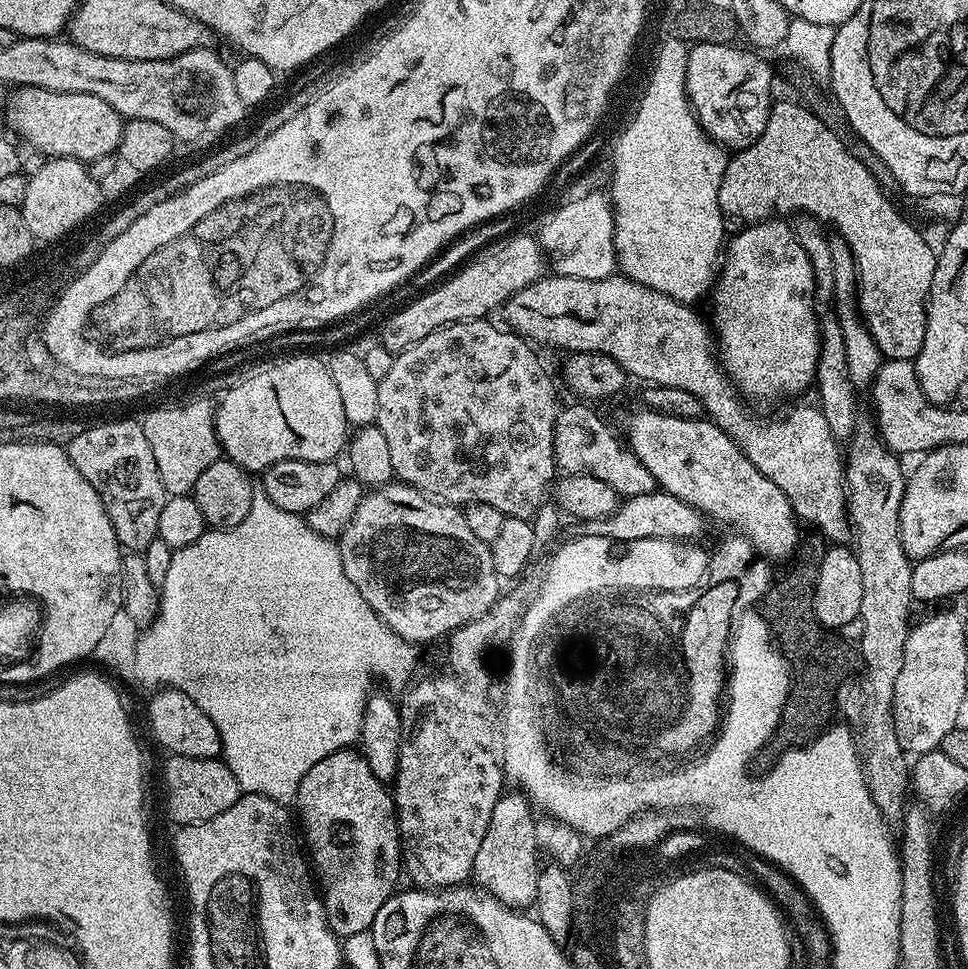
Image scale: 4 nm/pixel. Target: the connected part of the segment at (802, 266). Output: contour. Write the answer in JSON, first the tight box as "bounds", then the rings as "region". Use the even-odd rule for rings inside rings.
{"bounds":[710,218,820,401],"region":[[[780,218],[749,223],[736,237],[727,241],[722,267],[710,288],[712,316],[710,327],[718,345],[718,363],[725,376],[745,401],[772,400],[775,396],[796,396],[816,379],[820,334],[812,309],[815,286],[810,258],[796,241],[788,222]]]}

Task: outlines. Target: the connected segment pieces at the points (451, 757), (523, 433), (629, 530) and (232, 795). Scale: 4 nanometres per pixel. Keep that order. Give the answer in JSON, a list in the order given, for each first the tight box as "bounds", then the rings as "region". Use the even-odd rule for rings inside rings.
[{"bounds":[390,595,526,890],"region":[[[501,595],[493,604],[492,610],[477,620],[470,621],[457,628],[451,636],[447,637],[448,649],[444,652],[444,665],[440,672],[432,672],[421,680],[413,679],[407,685],[404,700],[399,701],[400,705],[400,753],[398,754],[398,770],[396,779],[391,785],[390,791],[393,800],[396,801],[396,821],[400,823],[400,850],[401,861],[406,876],[410,876],[415,887],[422,890],[433,888],[455,887],[465,883],[470,877],[473,868],[474,857],[478,854],[478,846],[486,835],[487,826],[490,824],[491,814],[494,813],[494,806],[499,802],[502,793],[505,791],[506,777],[502,769],[501,761],[498,759],[498,716],[492,713],[492,704],[488,701],[488,695],[492,692],[492,672],[488,669],[488,651],[496,640],[499,632],[511,633],[512,629],[520,622],[520,615],[526,607],[525,597]]]},{"bounds":[375,318,558,520],"region":[[[485,318],[448,324],[444,328],[434,330],[434,334],[426,334],[426,338],[414,342],[414,346],[395,353],[396,361],[394,366],[390,366],[390,374],[386,374],[386,378],[378,382],[378,410],[375,425],[382,430],[386,443],[390,445],[390,462],[394,462],[394,476],[399,483],[409,484],[411,488],[431,496],[433,500],[439,500],[441,504],[467,506],[486,502],[486,506],[494,506],[494,510],[498,510],[503,516],[528,520],[535,516],[541,504],[545,503],[547,496],[544,495],[547,492],[549,495],[550,485],[558,472],[554,454],[554,422],[558,411],[556,388],[552,385],[543,362],[536,357],[537,349],[524,337],[503,327],[495,328],[490,321],[491,319]]]},{"bounds":[586,490,706,542],"region":[[[657,490],[650,494],[638,494],[621,499],[615,512],[611,512],[604,520],[587,521],[586,528],[591,535],[604,536],[610,542],[617,542],[616,540],[631,542],[638,539],[681,542],[680,540],[688,540],[691,536],[699,537],[705,531],[704,523],[706,517],[703,512],[674,498],[669,492]]]},{"bounds":[164,756,242,825],"region":[[[185,756],[167,757],[164,764],[164,800],[168,803],[168,816],[173,825],[197,824],[210,818],[218,818],[242,795],[238,778],[229,770],[223,759],[186,758]]]}]

